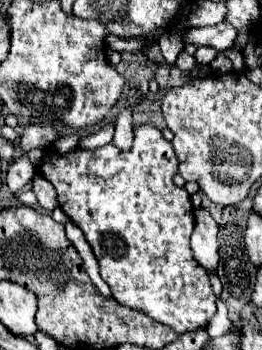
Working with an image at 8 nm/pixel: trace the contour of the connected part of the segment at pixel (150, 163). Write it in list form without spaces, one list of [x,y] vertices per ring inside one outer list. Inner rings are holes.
[[[27,124],[17,144],[23,152],[41,148],[43,162],[37,172],[53,184],[57,190],[59,206],[63,212],[77,224],[87,242],[93,248],[93,254],[99,262],[101,278],[109,284],[111,294],[117,302],[141,310],[155,318],[161,324],[171,326],[177,334],[195,332],[207,328],[209,320],[215,316],[215,294],[209,284],[209,276],[193,260],[189,248],[189,236],[193,232],[193,204],[185,188],[173,184],[173,176],[179,170],[179,158],[175,158],[173,144],[167,142],[153,124],[133,126],[133,146],[131,150],[119,150],[113,142],[99,148],[73,148],[67,154],[55,150],[55,142],[61,134],[55,130],[55,124]]]

